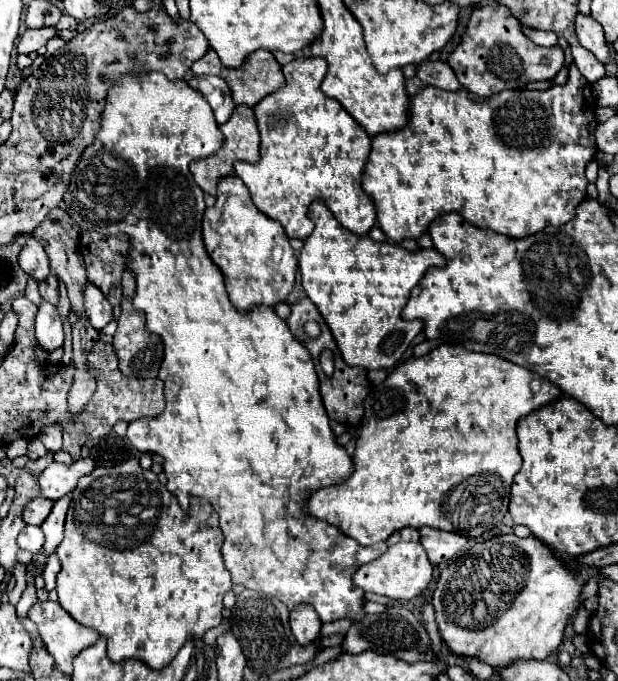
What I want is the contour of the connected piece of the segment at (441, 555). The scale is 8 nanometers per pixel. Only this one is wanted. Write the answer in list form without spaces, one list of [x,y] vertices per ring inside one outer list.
[[[423,526],[419,528],[419,532],[421,532],[421,544],[425,546],[429,560],[435,562],[437,566],[451,560],[467,544],[465,536],[455,532],[443,532],[431,526]]]

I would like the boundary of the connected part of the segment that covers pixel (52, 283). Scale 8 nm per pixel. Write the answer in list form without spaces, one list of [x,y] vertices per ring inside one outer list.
[[[49,274],[49,278],[41,280],[39,282],[39,292],[41,292],[41,298],[47,300],[49,304],[57,304],[57,298],[59,298],[59,290],[57,290],[57,276],[55,274]]]

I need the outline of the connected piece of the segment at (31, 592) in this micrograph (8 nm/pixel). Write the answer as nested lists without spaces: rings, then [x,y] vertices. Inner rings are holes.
[[[29,564],[29,574],[27,574],[27,590],[23,594],[23,598],[19,600],[19,604],[15,606],[17,608],[17,616],[27,616],[27,610],[37,602],[37,596],[35,596],[35,586],[33,586],[33,572],[35,572],[35,566]]]

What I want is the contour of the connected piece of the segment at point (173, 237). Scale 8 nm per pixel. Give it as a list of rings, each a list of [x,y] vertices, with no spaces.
[[[151,72],[147,74],[147,78],[137,78],[137,76],[125,76],[121,82],[117,82],[107,98],[107,106],[103,110],[103,118],[101,118],[101,130],[95,138],[95,142],[85,148],[75,174],[71,178],[69,190],[65,192],[65,204],[67,204],[67,212],[69,216],[87,230],[97,230],[97,232],[105,232],[105,234],[113,234],[113,232],[127,232],[131,236],[133,242],[133,254],[131,260],[127,264],[127,268],[135,274],[137,278],[137,290],[135,290],[135,298],[133,298],[133,306],[137,310],[143,310],[147,316],[147,330],[155,332],[161,336],[163,346],[165,346],[165,356],[159,368],[159,380],[163,380],[165,384],[165,400],[167,406],[163,410],[163,414],[159,418],[141,418],[129,424],[127,430],[127,438],[133,444],[133,448],[137,448],[143,454],[159,454],[165,462],[163,462],[163,472],[167,476],[167,488],[171,494],[177,496],[179,506],[189,512],[189,498],[205,498],[213,510],[219,514],[219,522],[221,522],[221,530],[225,536],[223,542],[223,560],[227,570],[231,572],[231,582],[233,584],[241,584],[249,590],[257,590],[257,592],[265,592],[269,596],[279,598],[289,610],[293,610],[299,604],[311,604],[315,608],[315,612],[319,614],[319,620],[325,622],[335,622],[341,618],[347,618],[351,622],[359,622],[365,612],[363,612],[363,602],[365,602],[365,592],[353,584],[353,574],[357,572],[359,566],[373,562],[375,558],[383,556],[387,552],[387,544],[379,542],[373,546],[361,546],[355,540],[349,540],[343,532],[339,532],[339,528],[315,518],[315,516],[307,516],[303,512],[303,502],[317,490],[325,488],[325,486],[337,486],[343,484],[351,474],[353,474],[353,458],[347,454],[347,450],[343,446],[337,444],[335,434],[329,426],[329,418],[327,412],[323,408],[321,396],[319,396],[319,380],[317,380],[317,372],[311,360],[311,354],[305,346],[301,346],[301,342],[297,342],[293,338],[293,334],[289,332],[287,324],[275,314],[273,308],[261,306],[251,310],[249,314],[241,314],[233,308],[233,304],[229,302],[229,296],[225,292],[225,284],[223,284],[223,274],[217,266],[213,266],[213,262],[209,260],[209,256],[205,254],[205,246],[203,246],[203,238],[201,238],[201,218],[205,212],[205,202],[203,202],[203,190],[195,184],[193,176],[189,174],[189,164],[193,160],[201,160],[213,152],[217,152],[221,148],[223,142],[223,134],[213,118],[213,112],[209,110],[209,104],[205,102],[205,98],[201,98],[201,94],[197,94],[197,90],[193,90],[185,80],[169,80],[165,78],[165,74],[159,72]]]

